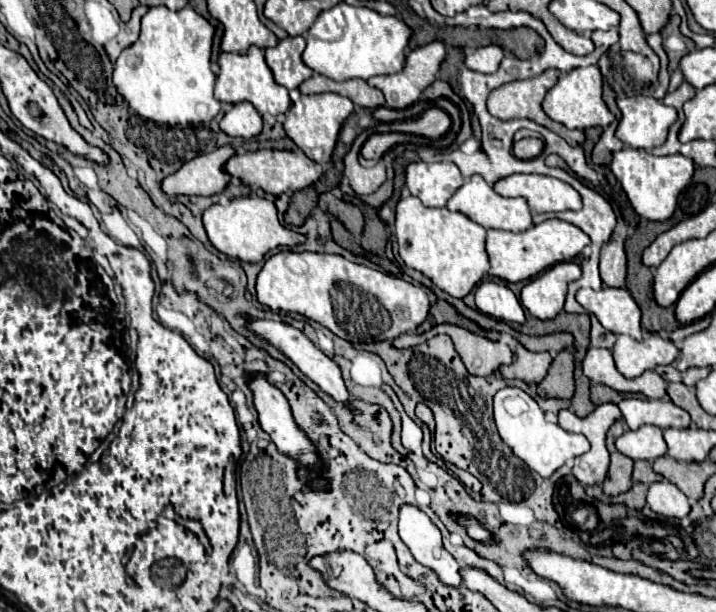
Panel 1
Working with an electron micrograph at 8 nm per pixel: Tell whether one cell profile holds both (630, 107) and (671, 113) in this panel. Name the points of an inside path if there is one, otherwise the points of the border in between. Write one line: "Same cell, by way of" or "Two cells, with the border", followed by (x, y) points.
Same cell, by way of (651, 107)

